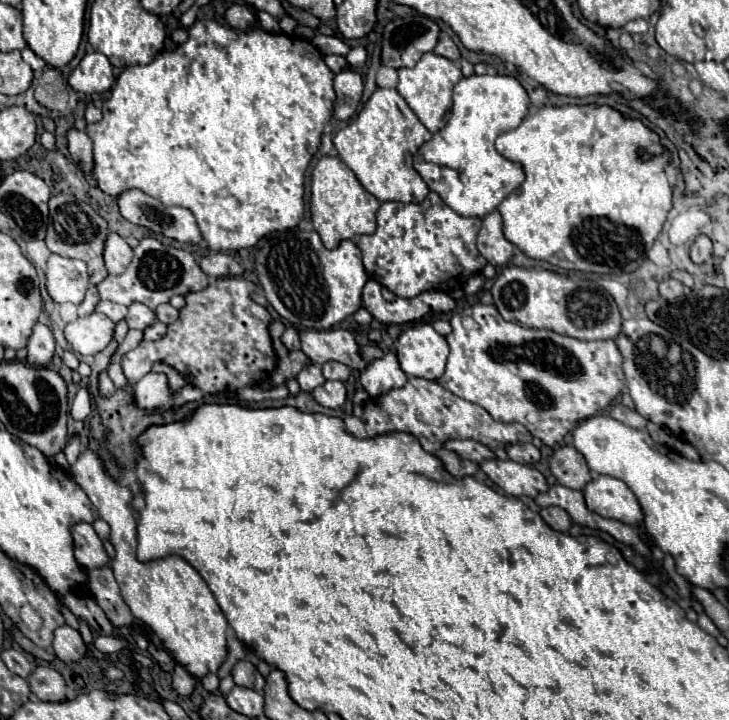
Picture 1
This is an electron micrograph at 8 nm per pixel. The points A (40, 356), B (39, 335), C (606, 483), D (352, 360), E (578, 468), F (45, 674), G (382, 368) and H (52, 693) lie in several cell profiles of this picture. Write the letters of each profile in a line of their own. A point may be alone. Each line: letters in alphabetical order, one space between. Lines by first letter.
A B
C
D
E
F H
G

